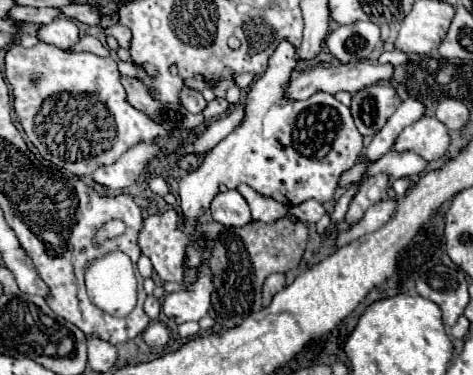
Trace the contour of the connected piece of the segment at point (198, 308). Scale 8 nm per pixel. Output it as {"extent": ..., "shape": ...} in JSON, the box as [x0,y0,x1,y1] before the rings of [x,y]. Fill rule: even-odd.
{"extent":[163,265,213,325],"shape":[[[207,265],[201,267],[199,279],[193,283],[189,291],[171,293],[165,297],[163,311],[167,319],[181,325],[187,321],[199,321],[207,315],[211,305],[211,291],[213,291],[213,283],[207,277],[207,269],[209,269]]]}

